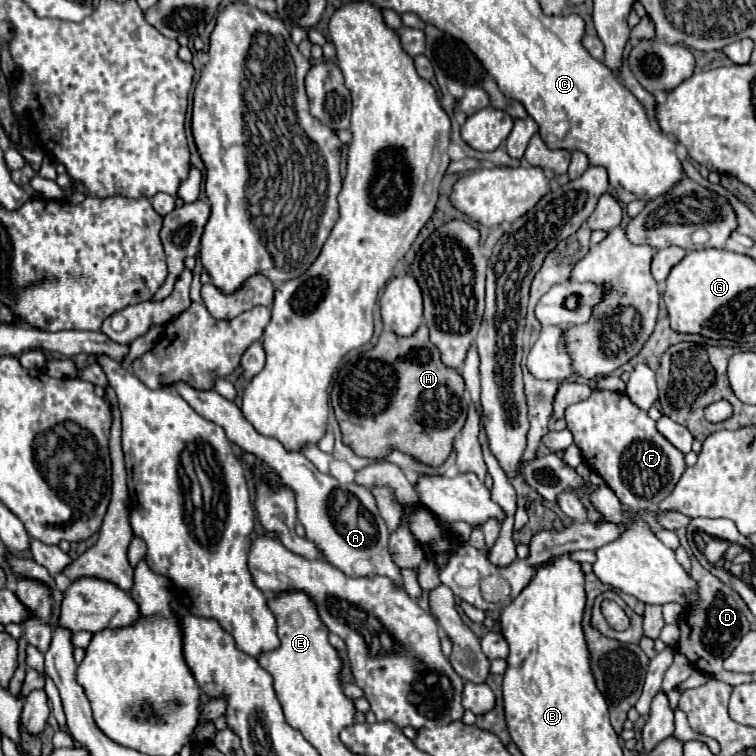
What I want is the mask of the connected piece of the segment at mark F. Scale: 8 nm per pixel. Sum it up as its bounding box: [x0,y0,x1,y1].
[566,390,686,512]

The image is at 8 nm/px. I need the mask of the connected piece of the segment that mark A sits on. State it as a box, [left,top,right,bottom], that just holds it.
[172,382,404,588]

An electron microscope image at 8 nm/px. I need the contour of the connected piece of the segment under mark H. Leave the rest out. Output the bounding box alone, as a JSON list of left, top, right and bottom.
[332,324,468,466]

